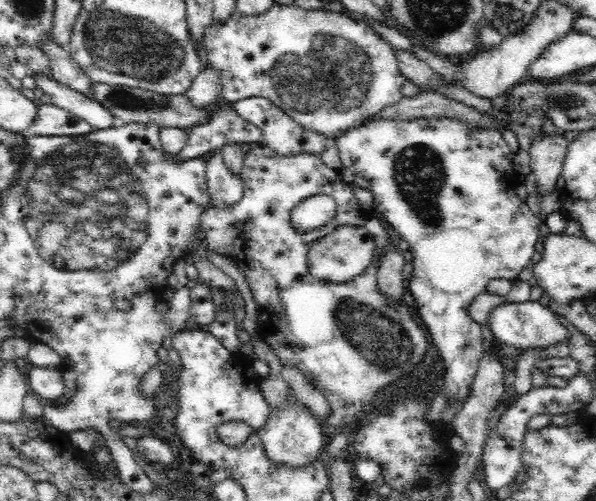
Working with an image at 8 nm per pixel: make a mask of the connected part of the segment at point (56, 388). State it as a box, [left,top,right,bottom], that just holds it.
[27,368,66,404]

